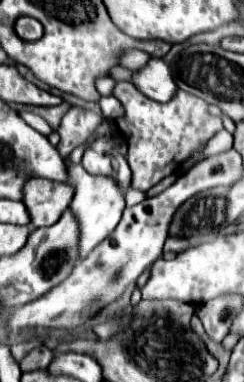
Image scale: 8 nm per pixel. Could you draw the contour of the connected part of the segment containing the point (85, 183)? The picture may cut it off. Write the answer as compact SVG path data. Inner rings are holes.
M72 165L68 173L70 173L70 183L74 185L74 197L70 209L74 211L80 223L80 259L84 259L94 249L94 245L104 241L118 225L124 211L124 191L112 177L90 175L82 169L82 165Z

